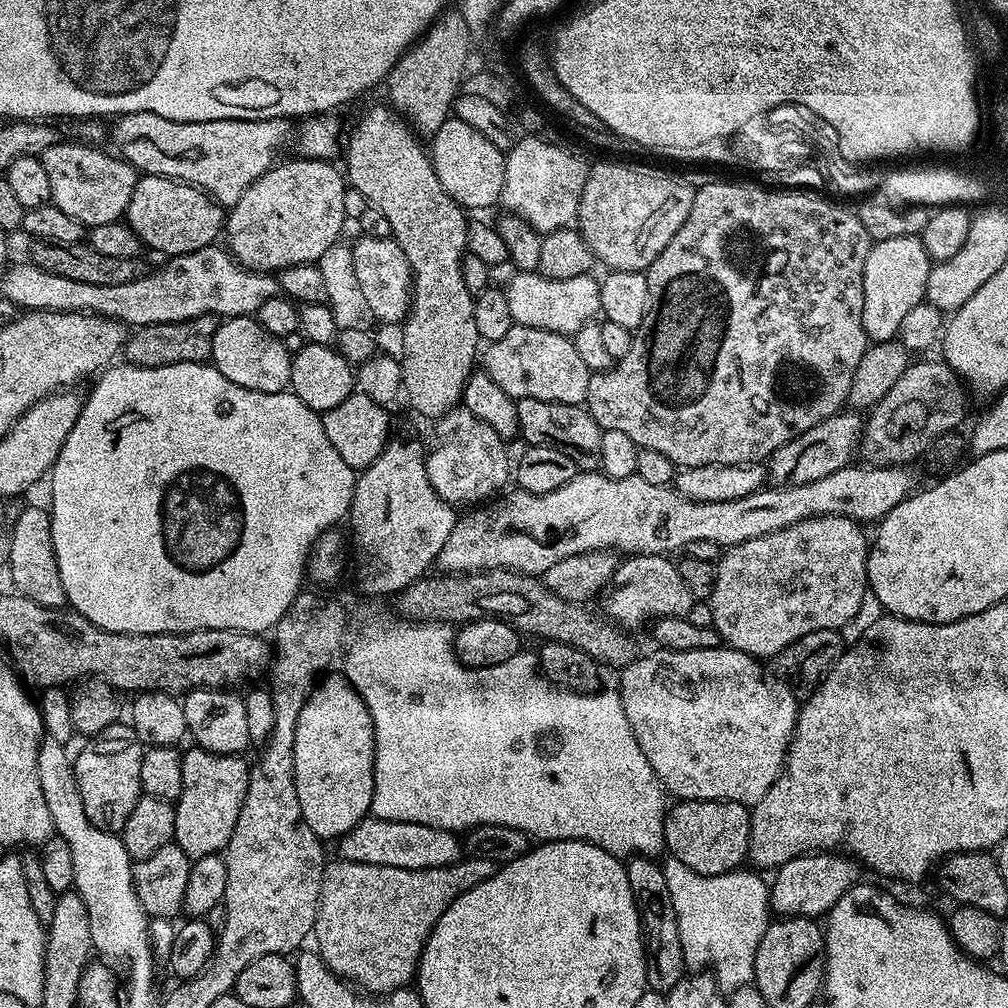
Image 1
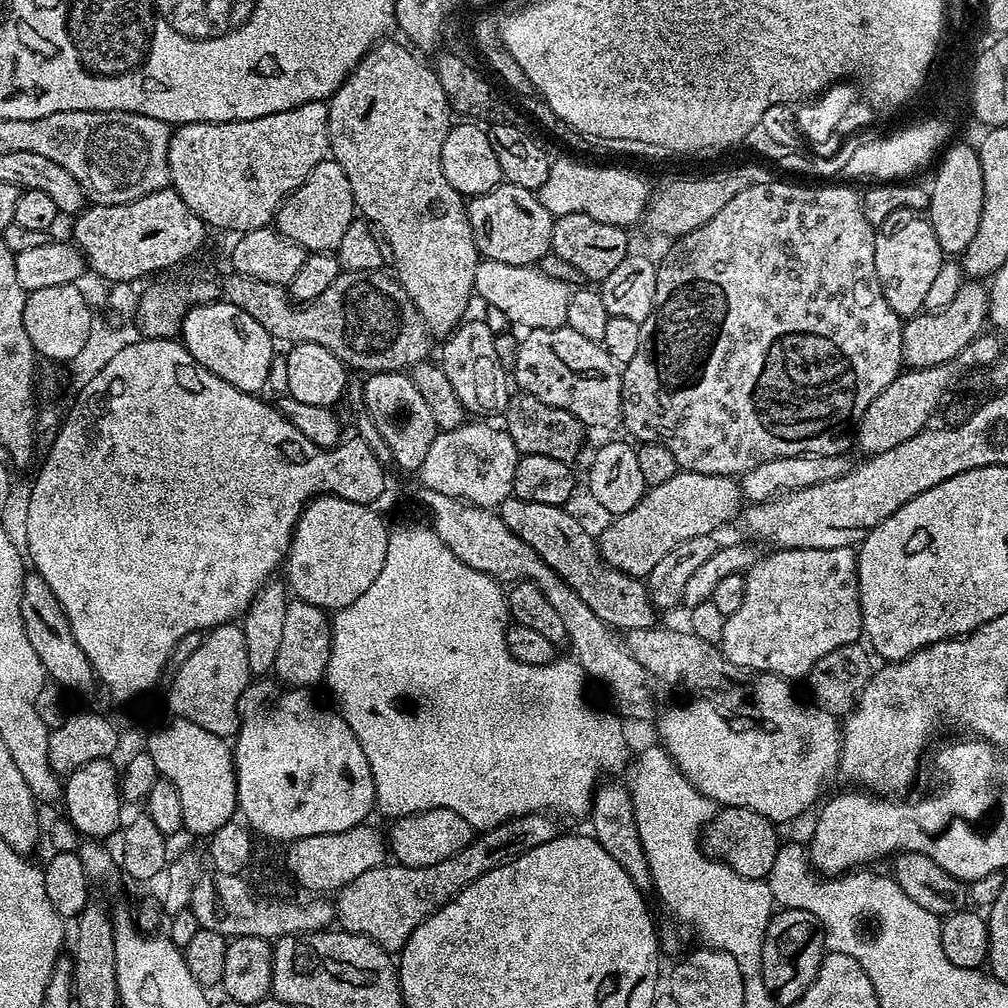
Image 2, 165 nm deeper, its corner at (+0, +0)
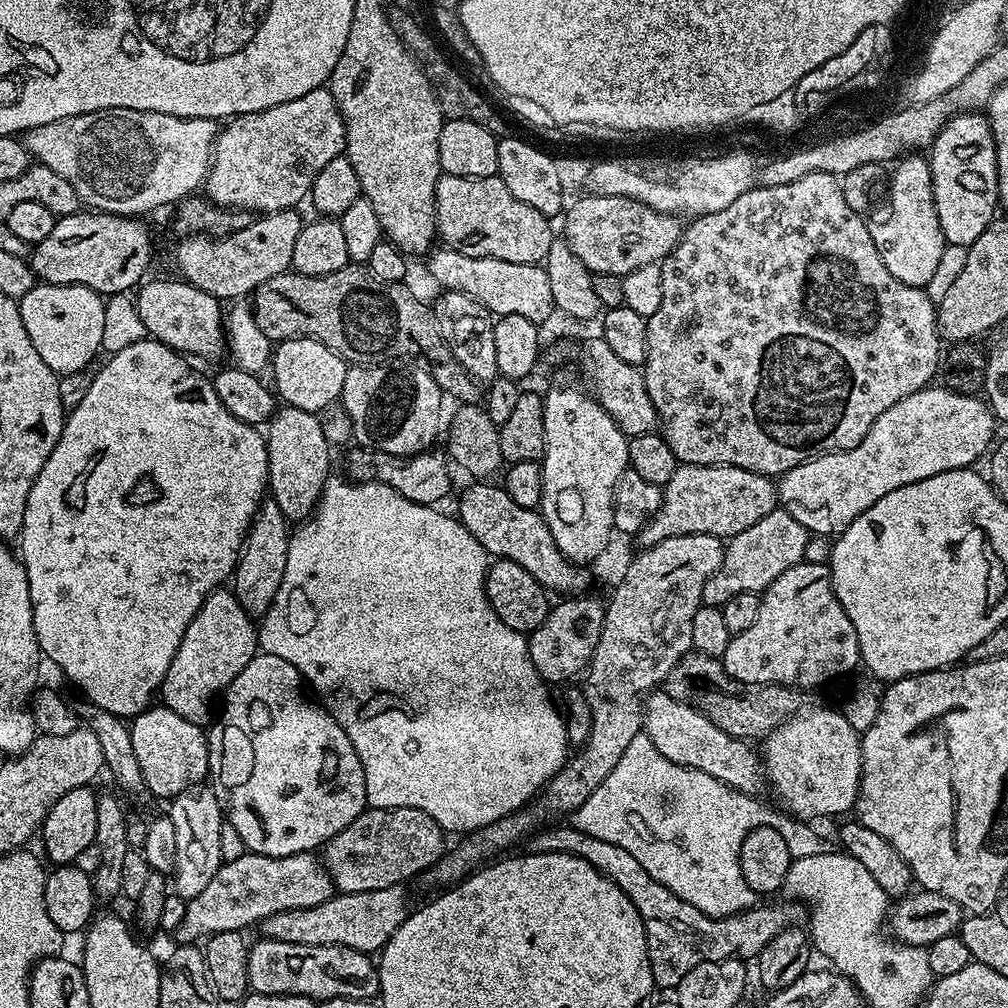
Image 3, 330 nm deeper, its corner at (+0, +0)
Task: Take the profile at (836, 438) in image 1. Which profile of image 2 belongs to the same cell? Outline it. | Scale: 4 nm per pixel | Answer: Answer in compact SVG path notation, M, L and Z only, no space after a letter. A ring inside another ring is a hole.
M996 334L988 335L976 336L970 342L970 346L966 346L966 350L962 350L962 354L950 358L950 362L946 362L942 366L901 371L900 375L894 378L894 382L890 382L890 386L886 386L886 390L882 390L882 394L878 394L878 398L874 398L874 402L870 402L870 406L866 406L866 414L862 414L859 424L856 425L855 447L860 447L864 451L865 457L877 456L886 450L894 450L894 446L902 446L902 442L906 442L906 438L914 438L914 434L929 427L931 420L928 419L935 412L937 415L938 409L945 399L944 394L959 376L966 375L971 368L987 369L995 364L1000 356L1005 355L1006 348L1000 341L1003 339Z

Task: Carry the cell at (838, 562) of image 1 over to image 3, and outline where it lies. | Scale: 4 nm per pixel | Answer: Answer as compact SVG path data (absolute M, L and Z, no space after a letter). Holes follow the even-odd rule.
M808 563L790 566L770 582L760 597L758 619L726 646L724 669L740 684L786 684L805 690L861 663L858 634L838 602L831 567Z

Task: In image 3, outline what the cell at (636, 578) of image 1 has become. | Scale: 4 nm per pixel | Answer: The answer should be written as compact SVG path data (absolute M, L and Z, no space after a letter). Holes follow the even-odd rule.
M776 507L773 512L766 514L766 518L758 518L754 526L746 526L742 534L727 541L718 570L710 574L702 590L703 603L723 608L730 598L734 598L734 594L763 593L770 582L778 578L778 574L790 570L790 566L801 563L807 557L804 555L808 552L808 540L810 534L806 526L802 526L802 522L798 522L798 518L791 516L784 508Z

